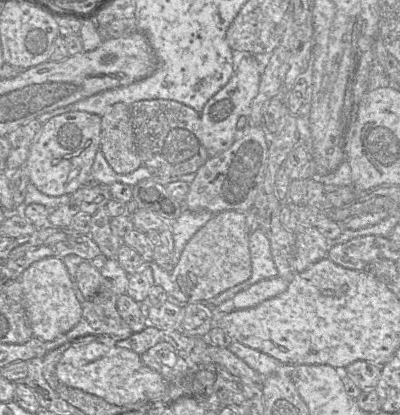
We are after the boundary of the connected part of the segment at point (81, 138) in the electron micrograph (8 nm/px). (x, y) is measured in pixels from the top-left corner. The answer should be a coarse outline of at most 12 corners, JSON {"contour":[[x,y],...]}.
{"contour":[[68,112],[42,125],[25,162],[47,196],[91,174],[101,116]]}

